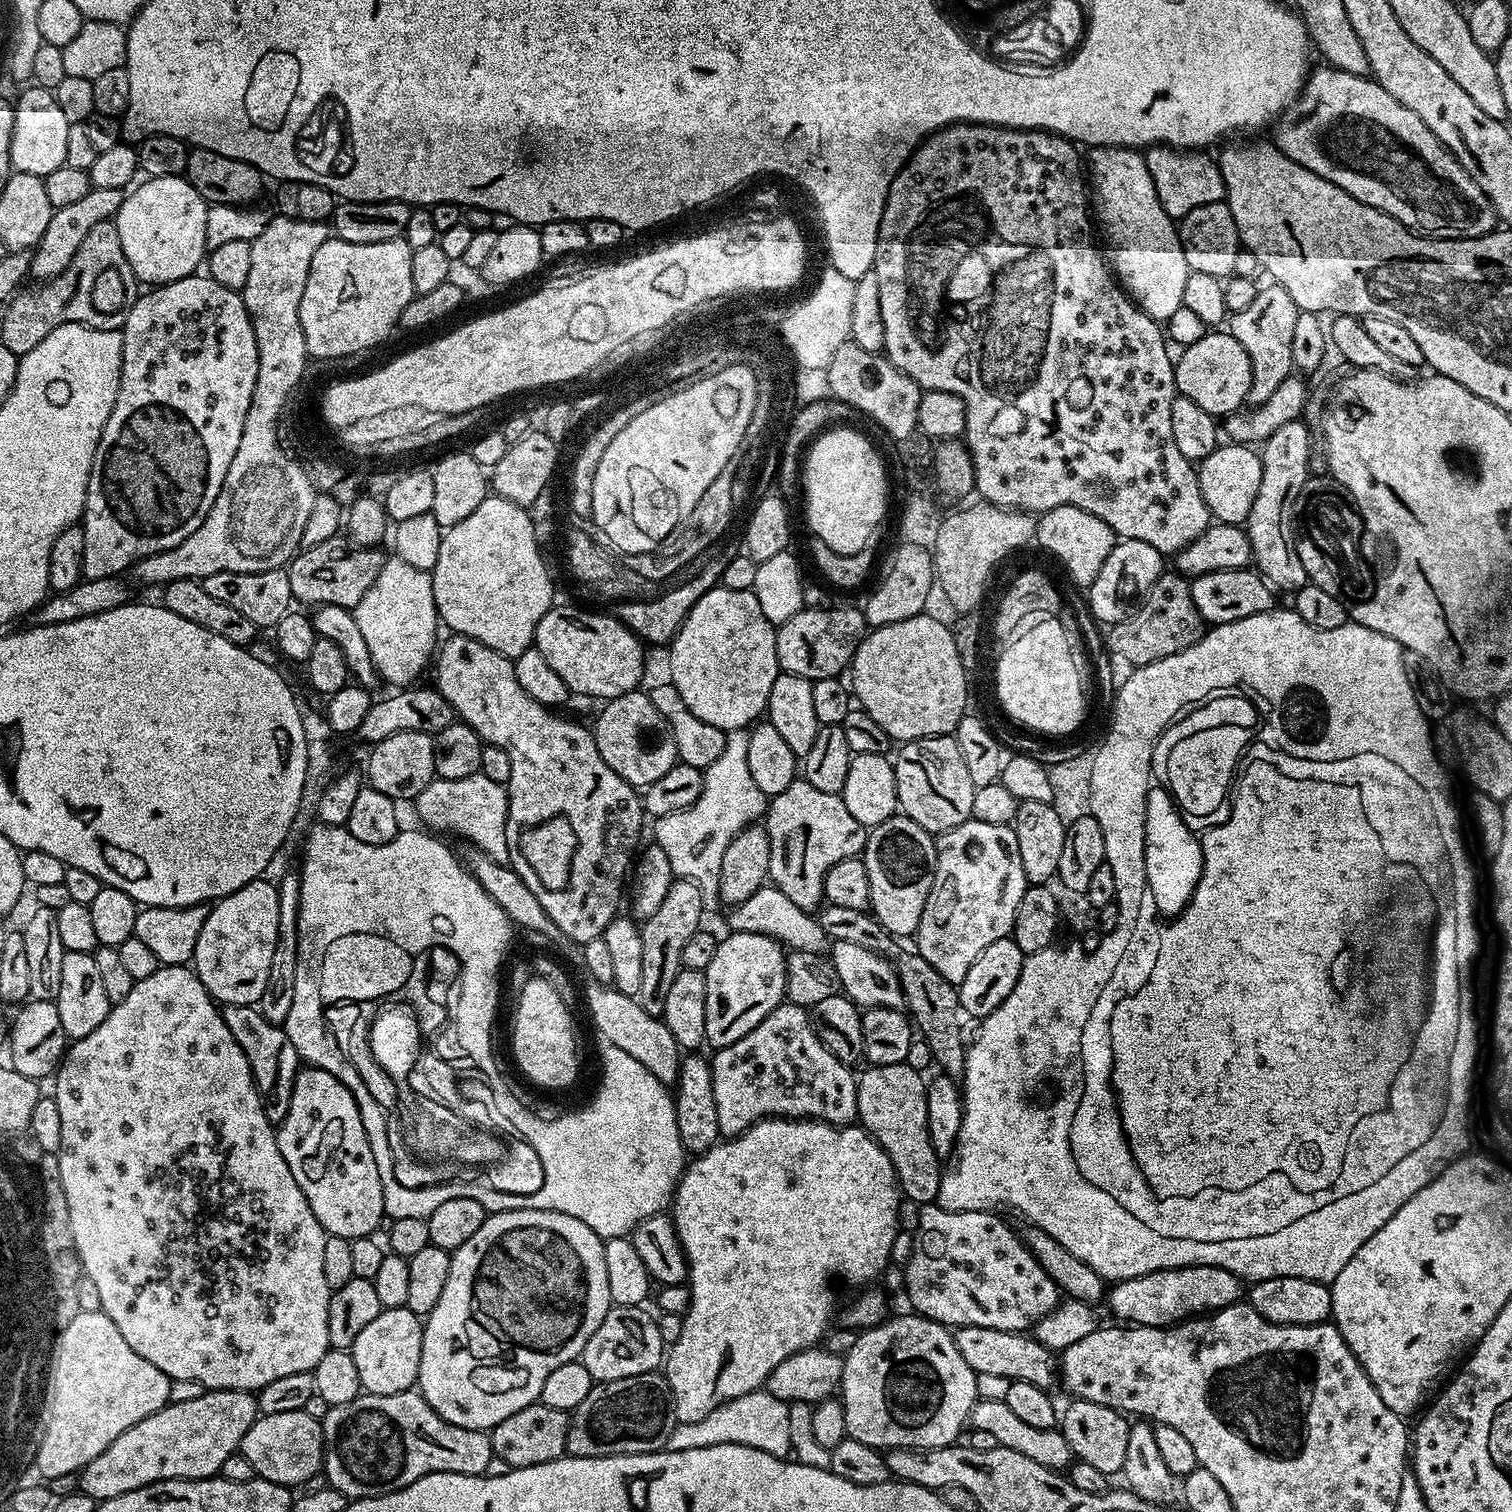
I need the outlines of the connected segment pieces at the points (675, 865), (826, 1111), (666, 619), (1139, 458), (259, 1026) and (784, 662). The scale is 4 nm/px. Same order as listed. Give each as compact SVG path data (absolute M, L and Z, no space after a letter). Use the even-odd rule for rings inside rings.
M735 728L725 735L718 758L703 769L702 794L698 794L694 806L655 817L653 823L656 824L652 828L656 835L653 836L654 843L662 846L666 858L670 858L673 877L694 882L708 906L715 905L720 895L720 863L722 854L726 854L726 846L730 846L740 829L759 821L768 807L769 797L758 790L746 763L748 734L748 728Z
M782 1002L746 1038L738 1038L725 1048L715 1049L711 1053L712 1090L714 1094L714 1110L718 1112L717 1124L721 1137L740 1136L752 1124L759 1120L787 1118L789 1120L823 1120L825 1124L848 1126L857 1119L858 1094L856 1093L857 1077L847 1064L838 1062L812 1029L809 1013L802 1005Z
M724 552L710 557L689 580L674 585L669 592L664 592L661 596L654 597L653 600L636 600L636 598L617 600L611 605L611 615L615 616L618 622L622 622L622 626L626 626L631 630L645 645L667 645L680 631L685 618L698 602L698 598L702 598L702 594L706 594L720 584L720 576L726 570L726 562L729 559L729 553Z
M949 124L948 127L933 132L917 147L908 163L897 171L892 178L892 185L888 188L888 197L884 203L882 222L876 239L876 259L874 269L878 276L878 301L881 302L882 326L885 328L885 340L882 349L883 355L898 370L919 384L921 389L934 392L949 392L964 403L964 431L962 443L968 450L968 457L972 459L972 483L974 492L981 501L997 504L1000 508L1015 508L1029 514L1043 514L1058 506L1078 506L1106 522L1117 537L1126 540L1137 540L1138 542L1150 542L1154 550L1161 554L1175 554L1180 552L1185 545L1189 544L1207 530L1210 523L1210 513L1206 502L1202 498L1200 489L1200 477L1193 461L1187 460L1182 454L1178 454L1178 446L1174 446L1174 438L1170 434L1170 402L1177 396L1176 373L1173 364L1166 358L1164 342L1166 332L1157 321L1152 320L1148 315L1132 303L1127 292L1123 291L1109 265L1106 263L1106 256L1096 249L1096 240L1092 237L1092 224L1090 219L1090 196L1086 191L1086 176L1080 173L1080 156L1077 145L1073 141L1056 135L1055 132L1043 130L1029 130L1026 128L996 128L992 124Z
M225 1004L222 1011L226 1026L230 1026L230 1034L234 1034L234 1042L242 1046L242 1054L246 1054L246 1062L250 1062L250 1070L252 1077L256 1079L256 1088L264 1103L266 1118L274 1126L279 1126L286 1118L286 1110L290 1110L296 1074L302 1067L294 1042L290 1042L281 1025L267 1021L259 1007L250 1004Z
M833 606L830 608L801 608L794 618L790 618L786 623L776 628L776 653L780 663L781 672L798 674L807 680L821 680L831 676L839 677L840 671L847 669L852 662L852 656L856 652L856 647L866 635L866 625L864 622L864 613L859 607L839 608Z

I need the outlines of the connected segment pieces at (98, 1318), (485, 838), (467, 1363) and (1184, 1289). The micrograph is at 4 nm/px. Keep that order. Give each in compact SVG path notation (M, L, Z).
M80 1311L78 1319L64 1333L57 1351L51 1391L48 1394L45 1434L38 1446L35 1470L41 1472L45 1481L59 1475L79 1473L91 1460L98 1458L98 1454L102 1454L102 1450L106 1450L106 1446L110 1446L118 1434L130 1430L130 1426L142 1422L142 1418L154 1414L169 1403L171 1385L172 1381L162 1374L162 1370L158 1370L158 1366L154 1366L154 1362L146 1362L142 1354L134 1354L134 1350L130 1350L118 1326L114 1326L114 1322L110 1322L104 1312Z
M480 772L470 778L454 778L453 780L434 779L418 794L414 801L416 812L425 829L436 834L453 832L461 836L473 848L484 852L494 862L508 864L506 850L506 818L508 817L508 789L498 782L490 782Z
M515 1208L509 1212L494 1212L485 1215L482 1226L472 1237L466 1238L462 1246L451 1253L450 1274L446 1278L446 1286L442 1288L442 1298L438 1298L438 1306L428 1313L423 1321L424 1341L422 1342L422 1358L420 1359L420 1378L418 1391L425 1402L433 1408L446 1422L463 1428L482 1428L490 1430L502 1418L510 1418L510 1414L518 1414L526 1406L537 1403L542 1394L542 1385L546 1378L558 1370L566 1362L577 1359L583 1353L586 1342L590 1342L590 1334L602 1326L602 1318L606 1318L608 1309L613 1307L610 1298L610 1282L603 1280L606 1274L606 1258L604 1257L604 1240L586 1226L586 1222L578 1222L565 1212L551 1212L537 1208Z
M1191 1264L1185 1268L1163 1268L1113 1283L1107 1293L1106 1304L1120 1319L1117 1321L1142 1328L1166 1328L1201 1314L1218 1312L1231 1304L1239 1304L1245 1292L1245 1281L1230 1270L1209 1264Z

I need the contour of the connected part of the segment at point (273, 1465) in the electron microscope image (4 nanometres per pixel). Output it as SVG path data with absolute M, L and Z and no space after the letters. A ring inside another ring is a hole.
M270 1414L260 1416L246 1430L239 1449L240 1453L254 1466L256 1476L275 1484L297 1486L321 1475L324 1467L324 1430L321 1421L310 1418L310 1414Z

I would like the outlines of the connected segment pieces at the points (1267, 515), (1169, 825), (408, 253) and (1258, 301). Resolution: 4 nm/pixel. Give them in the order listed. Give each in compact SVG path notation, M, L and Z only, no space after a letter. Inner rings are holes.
M1297 418L1286 422L1284 426L1278 426L1278 430L1274 430L1274 434L1270 434L1270 438L1264 441L1260 452L1262 486L1258 486L1258 498L1254 498L1254 506L1250 506L1246 521L1255 571L1259 572L1273 589L1281 588L1288 592L1287 594L1295 594L1300 587L1308 583L1306 570L1302 570L1302 561L1298 558L1296 540L1294 535L1292 536L1293 500L1305 491L1310 480L1308 459L1312 452L1308 449L1308 431L1309 425L1303 419Z
M1149 787L1148 797L1144 799L1142 880L1146 885L1147 895L1154 902L1156 912L1161 917L1179 916L1181 910L1187 906L1188 899L1194 894L1203 869L1204 855L1199 835L1186 826L1183 815L1167 788Z
M329 238L314 250L314 258L310 261L310 274L306 278L306 290L302 290L302 302L300 303L300 321L302 322L302 334L306 338L309 357L320 360L340 360L343 356L356 356L359 352L364 352L367 348L376 348L392 331L397 331L400 323L402 310L411 302L413 296L417 295L416 275L412 272L412 248L408 241L401 238L399 240L387 240L386 242L370 242L369 244L359 244L358 242L346 242L339 238Z
M1275 282L1261 287L1254 294L1254 302L1246 306L1246 310L1231 313L1226 320L1226 331L1234 337L1246 350L1252 367L1252 381L1249 384L1247 403L1255 406L1264 404L1274 390L1293 371L1292 363L1292 331L1298 315L1294 298L1282 290L1282 286Z

